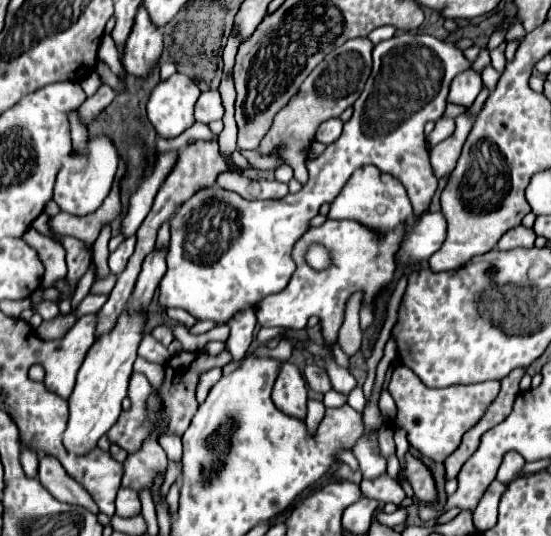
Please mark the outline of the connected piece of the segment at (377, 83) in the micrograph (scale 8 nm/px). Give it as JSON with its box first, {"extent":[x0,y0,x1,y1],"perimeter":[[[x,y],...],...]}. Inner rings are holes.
{"extent":[159,32,471,324],"perimeter":[[[397,32],[397,36],[379,42],[373,48],[373,72],[365,84],[365,90],[353,104],[353,116],[345,122],[339,140],[329,144],[319,158],[307,162],[309,180],[297,194],[287,194],[281,200],[245,200],[231,190],[209,186],[179,206],[171,218],[169,252],[165,258],[167,272],[159,282],[159,304],[163,308],[183,308],[197,320],[215,320],[223,324],[237,310],[255,308],[257,302],[265,296],[281,292],[295,272],[295,262],[291,260],[293,244],[309,228],[309,220],[319,214],[319,208],[333,202],[349,176],[363,164],[373,164],[381,172],[389,172],[391,176],[399,178],[409,194],[413,210],[423,214],[429,208],[437,188],[437,178],[431,170],[429,154],[425,150],[423,126],[427,120],[441,118],[445,112],[451,80],[469,68],[471,60],[465,58],[463,50],[457,48],[455,42],[443,42],[429,34]]]}

